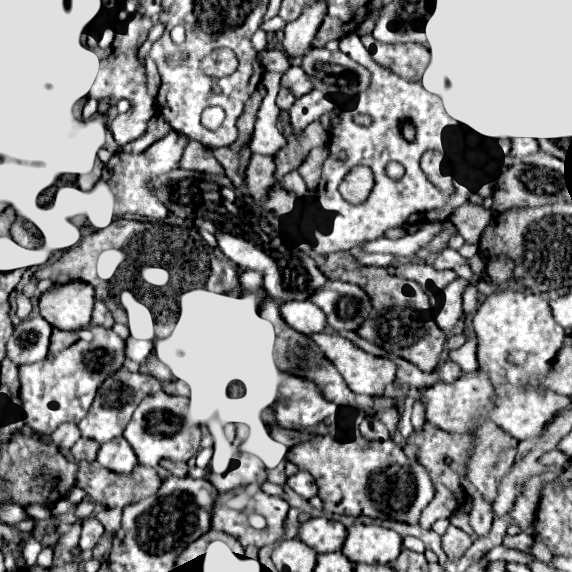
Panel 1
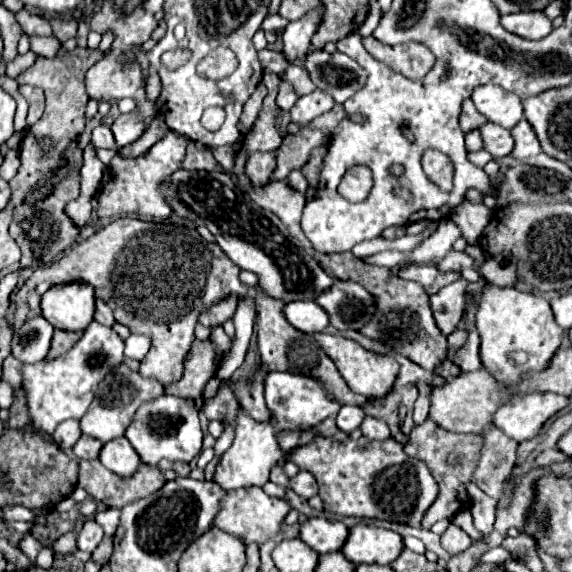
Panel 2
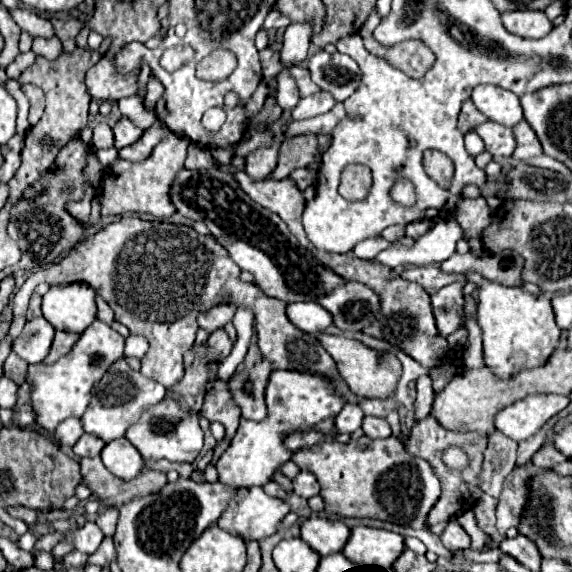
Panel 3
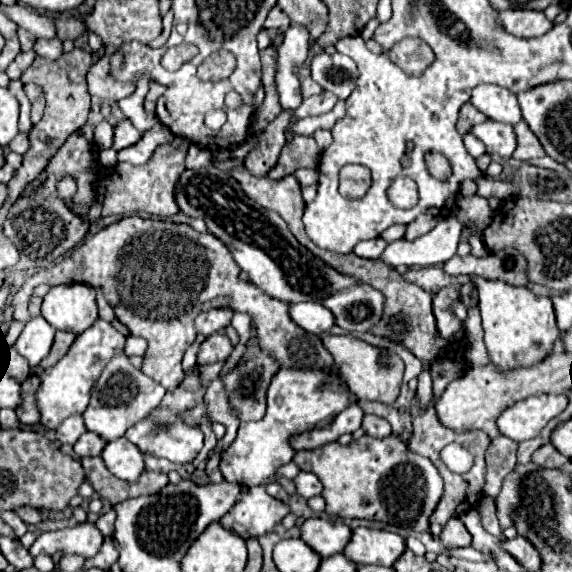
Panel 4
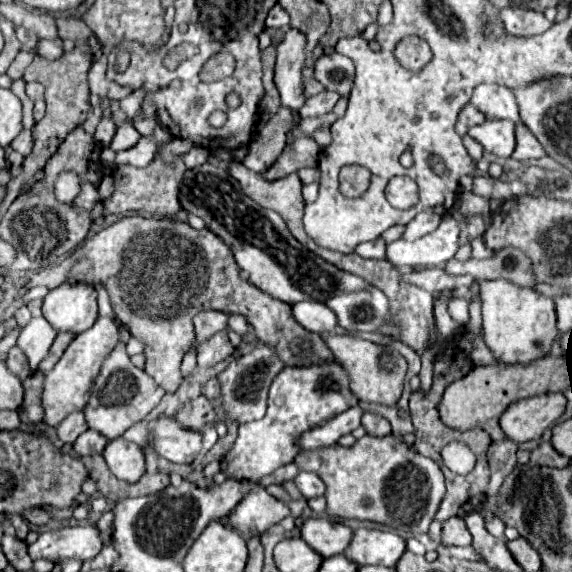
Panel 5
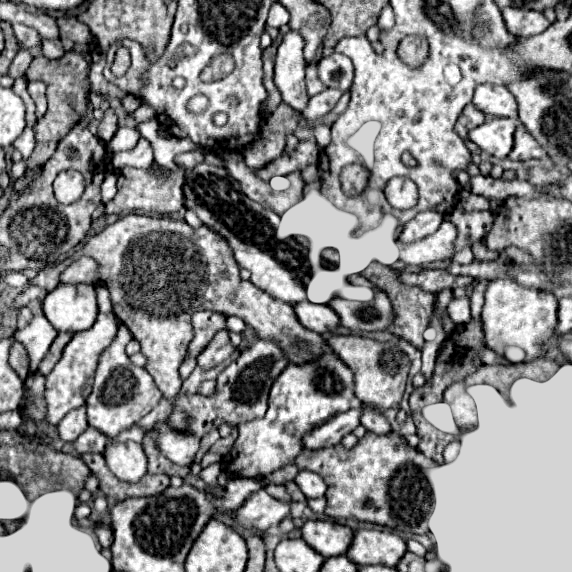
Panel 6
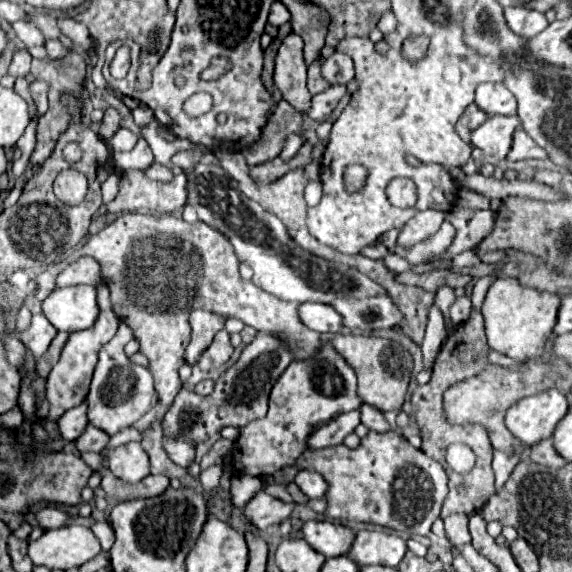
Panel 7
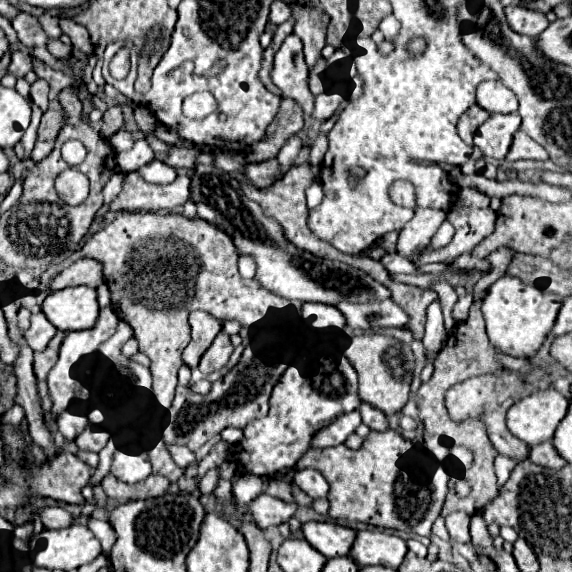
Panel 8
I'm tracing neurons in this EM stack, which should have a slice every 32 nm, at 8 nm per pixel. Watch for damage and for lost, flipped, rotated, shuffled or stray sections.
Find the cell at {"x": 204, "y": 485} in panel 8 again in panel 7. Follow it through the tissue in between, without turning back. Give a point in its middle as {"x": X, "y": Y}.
{"x": 210, "y": 479}

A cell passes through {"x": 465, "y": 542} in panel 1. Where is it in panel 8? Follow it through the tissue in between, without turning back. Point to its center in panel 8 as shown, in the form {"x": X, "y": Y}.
{"x": 458, "y": 524}

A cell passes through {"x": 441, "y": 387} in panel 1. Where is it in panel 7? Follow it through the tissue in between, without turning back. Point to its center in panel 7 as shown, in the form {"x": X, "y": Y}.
{"x": 483, "y": 399}

